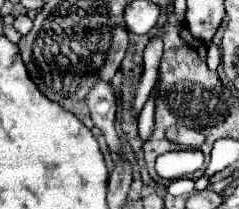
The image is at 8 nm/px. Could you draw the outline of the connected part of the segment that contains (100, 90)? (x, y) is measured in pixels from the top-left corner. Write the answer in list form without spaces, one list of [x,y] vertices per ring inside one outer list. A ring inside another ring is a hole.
[[[96,80],[96,86],[92,86],[92,90],[86,96],[86,106],[90,110],[92,122],[96,128],[100,128],[100,132],[104,134],[110,150],[120,152],[120,138],[114,130],[114,122],[116,122],[116,96],[112,92],[110,82],[106,80]]]

